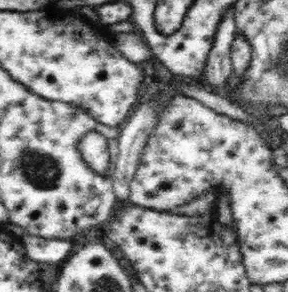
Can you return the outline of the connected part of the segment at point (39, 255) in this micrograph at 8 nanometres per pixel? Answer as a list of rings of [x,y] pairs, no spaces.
[[[23,235],[24,250],[28,256],[37,263],[51,263],[58,265],[61,260],[70,255],[73,247],[69,241],[59,239],[47,239],[43,236]]]

